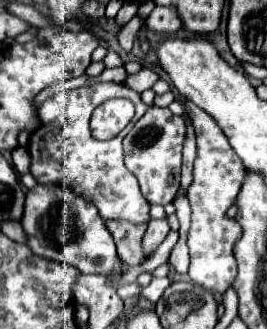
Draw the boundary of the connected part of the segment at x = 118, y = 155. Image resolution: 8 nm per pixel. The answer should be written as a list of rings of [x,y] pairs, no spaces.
[[[96,83],[96,85],[72,89],[68,111],[62,117],[58,117],[54,123],[40,125],[34,133],[30,133],[30,139],[28,139],[28,153],[32,157],[30,173],[42,185],[56,185],[56,183],[70,185],[78,195],[82,195],[84,199],[92,201],[98,207],[102,219],[124,219],[130,223],[148,223],[150,205],[140,193],[138,179],[124,165],[122,139],[130,131],[130,125],[110,141],[96,141],[90,135],[88,109],[98,107],[112,97],[126,97],[136,105],[136,115],[132,121],[138,121],[148,109],[148,105],[140,99],[140,93],[120,83]]]

